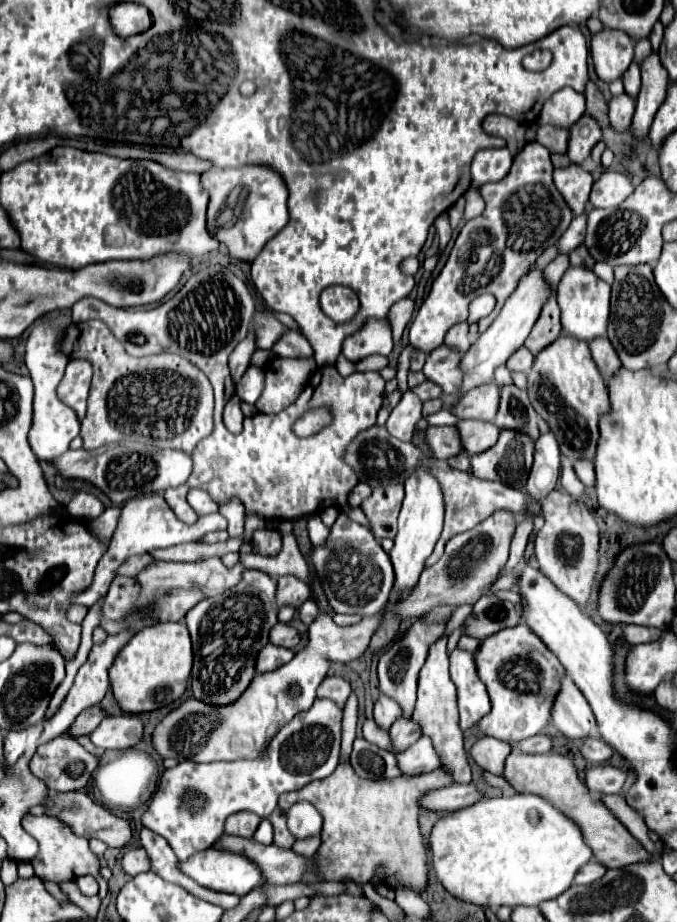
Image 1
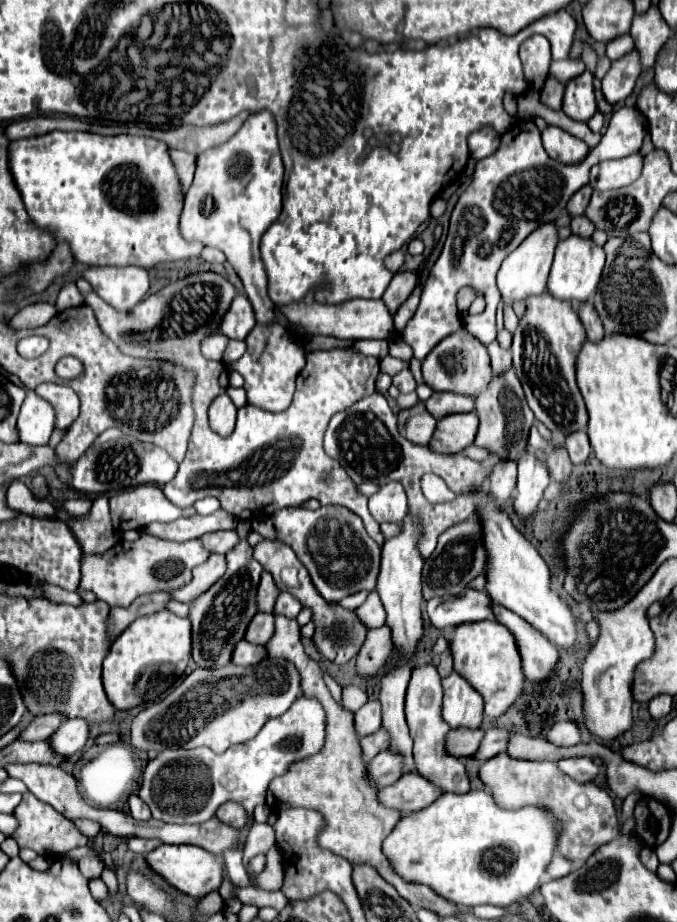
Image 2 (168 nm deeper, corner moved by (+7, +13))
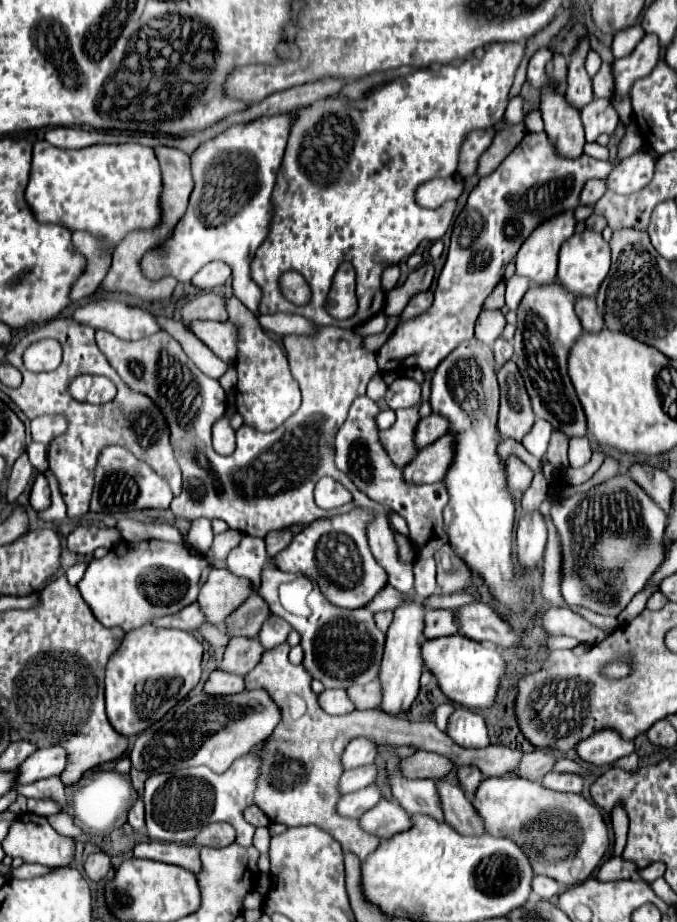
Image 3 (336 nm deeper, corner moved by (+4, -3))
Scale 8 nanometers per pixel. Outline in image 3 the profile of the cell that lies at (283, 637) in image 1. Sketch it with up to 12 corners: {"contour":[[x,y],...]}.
{"contour":[[257,638],[229,640],[219,668],[245,676],[265,648]]}

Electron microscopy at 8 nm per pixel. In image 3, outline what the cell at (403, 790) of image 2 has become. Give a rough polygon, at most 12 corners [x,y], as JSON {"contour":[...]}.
{"contour":[[385,798],[361,816],[367,832],[387,840],[409,830],[413,818]]}

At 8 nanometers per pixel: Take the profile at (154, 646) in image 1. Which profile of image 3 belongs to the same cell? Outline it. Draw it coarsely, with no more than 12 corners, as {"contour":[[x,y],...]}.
{"contour":[[145,624],[105,672],[111,726],[151,728],[197,686],[201,642]]}

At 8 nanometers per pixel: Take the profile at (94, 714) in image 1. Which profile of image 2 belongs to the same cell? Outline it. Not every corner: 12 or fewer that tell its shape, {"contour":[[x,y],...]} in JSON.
{"contour":[[60,714],[36,716],[18,734],[18,740],[36,742],[64,722]]}

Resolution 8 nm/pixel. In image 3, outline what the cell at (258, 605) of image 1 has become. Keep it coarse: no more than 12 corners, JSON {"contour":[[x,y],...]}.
{"contour":[[243,536],[227,558],[231,574],[247,578],[253,590],[269,556],[265,540]]}

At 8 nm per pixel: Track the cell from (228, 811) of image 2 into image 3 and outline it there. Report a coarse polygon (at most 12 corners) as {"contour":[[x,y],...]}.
{"contour":[[227,822],[209,824],[199,832],[197,846],[211,848],[235,842]]}

